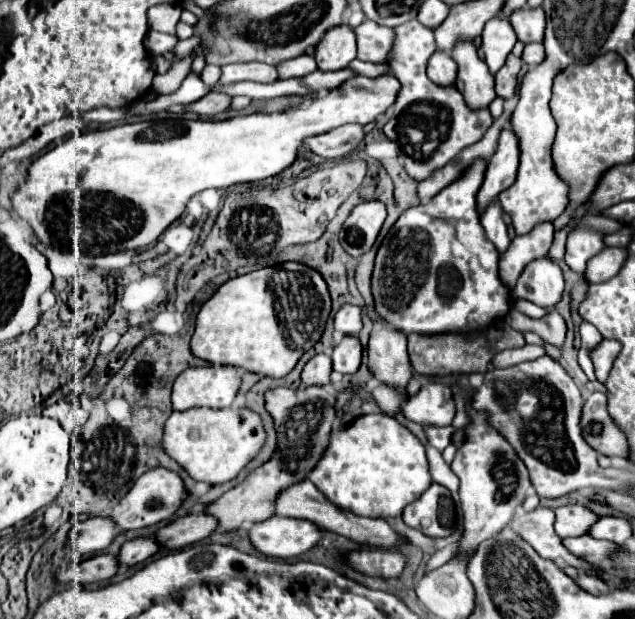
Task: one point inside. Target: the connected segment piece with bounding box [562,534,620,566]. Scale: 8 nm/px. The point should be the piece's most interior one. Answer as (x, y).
(594, 551)

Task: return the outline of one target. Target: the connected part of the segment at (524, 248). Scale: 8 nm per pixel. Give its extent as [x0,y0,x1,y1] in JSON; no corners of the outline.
[500,222,554,288]

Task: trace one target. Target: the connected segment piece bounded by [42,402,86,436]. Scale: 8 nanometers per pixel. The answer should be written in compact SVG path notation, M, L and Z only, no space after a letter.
M58 402L54 406L48 406L48 408L44 408L42 414L50 416L50 418L56 418L70 436L76 436L86 422L82 410L78 406L72 406L70 402Z

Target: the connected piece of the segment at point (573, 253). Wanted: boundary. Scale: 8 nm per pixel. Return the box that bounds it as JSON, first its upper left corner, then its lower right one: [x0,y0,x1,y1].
[566,226,604,274]

